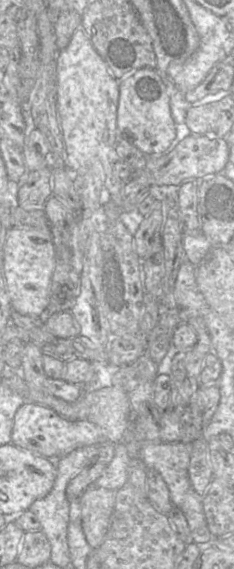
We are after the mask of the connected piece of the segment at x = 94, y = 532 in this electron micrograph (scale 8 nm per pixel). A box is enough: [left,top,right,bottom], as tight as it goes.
[80,484,115,550]

